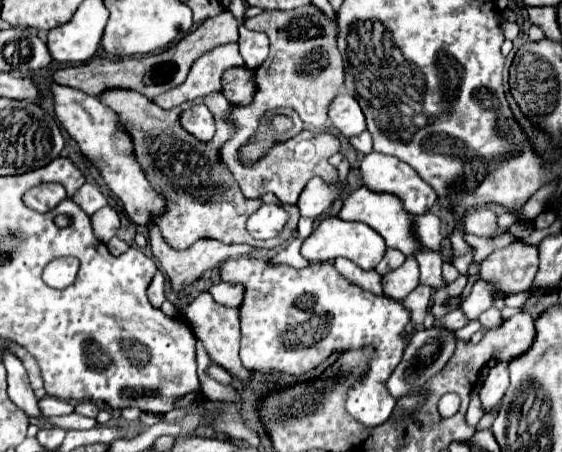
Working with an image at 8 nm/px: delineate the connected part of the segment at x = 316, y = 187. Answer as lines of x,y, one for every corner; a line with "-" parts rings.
343,161
337,167
337,171
339,171
339,181
335,185
325,183
321,177
313,177
305,185
305,189
303,189
303,193
299,195
299,201
297,201
297,207
299,207
303,217
319,217
325,209
331,207
331,203
335,199
341,199
341,185
345,187
349,163

